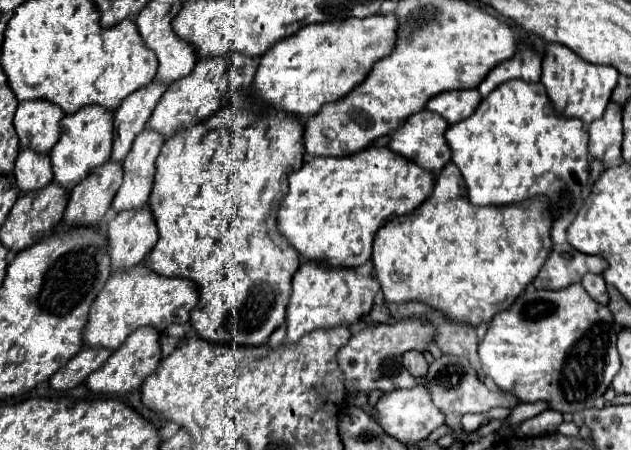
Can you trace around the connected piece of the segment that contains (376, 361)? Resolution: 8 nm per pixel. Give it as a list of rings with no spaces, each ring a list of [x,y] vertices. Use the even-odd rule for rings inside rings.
[[[397,321],[395,325],[377,325],[367,327],[353,335],[345,347],[339,349],[337,361],[343,373],[343,383],[347,391],[347,401],[355,403],[359,393],[369,395],[371,391],[395,391],[395,389],[411,389],[417,385],[417,379],[409,375],[403,367],[401,355],[403,351],[417,349],[425,351],[427,343],[433,341],[433,327],[423,325],[421,321]]]

